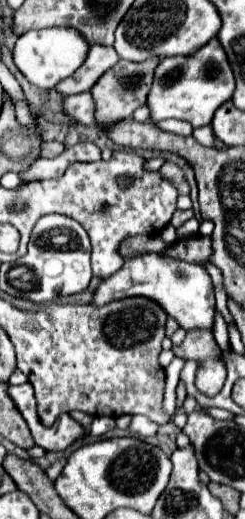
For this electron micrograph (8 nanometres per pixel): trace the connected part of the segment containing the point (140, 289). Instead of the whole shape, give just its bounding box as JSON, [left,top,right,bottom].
[90,253,214,331]

